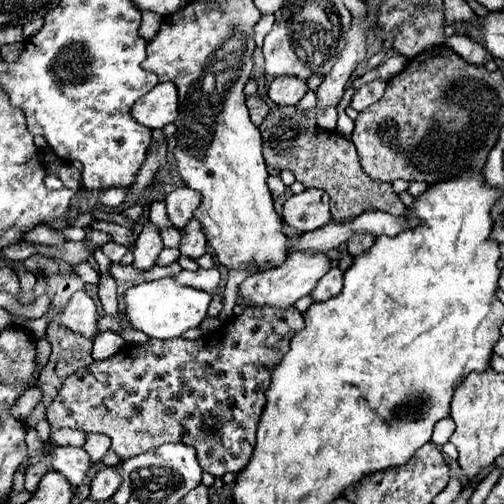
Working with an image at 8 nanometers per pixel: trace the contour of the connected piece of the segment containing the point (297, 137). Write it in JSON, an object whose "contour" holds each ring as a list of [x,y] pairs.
{"contour":[[[271,106],[271,112],[267,114],[267,118],[263,120],[263,124],[259,126],[261,130],[261,138],[263,138],[263,156],[265,156],[265,164],[277,170],[291,170],[295,174],[295,180],[301,182],[307,188],[319,188],[325,190],[331,198],[331,216],[337,222],[343,220],[353,220],[363,212],[369,210],[379,210],[379,212],[387,212],[391,216],[403,216],[403,212],[407,210],[403,206],[403,202],[399,200],[399,196],[391,190],[391,184],[385,182],[377,182],[371,180],[361,168],[359,168],[359,158],[357,158],[357,150],[355,144],[337,134],[334,131],[326,131],[321,128],[315,128],[305,116],[305,110],[297,108],[297,106]]]}

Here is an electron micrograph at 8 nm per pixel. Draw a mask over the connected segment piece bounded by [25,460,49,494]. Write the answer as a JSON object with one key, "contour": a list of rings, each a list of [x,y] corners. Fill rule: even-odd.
{"contour":[[[41,460],[41,462],[37,462],[35,466],[29,466],[27,470],[25,470],[25,490],[29,492],[29,494],[33,494],[35,490],[37,490],[37,484],[39,484],[39,480],[43,478],[43,474],[49,470],[49,462],[47,460]]]}

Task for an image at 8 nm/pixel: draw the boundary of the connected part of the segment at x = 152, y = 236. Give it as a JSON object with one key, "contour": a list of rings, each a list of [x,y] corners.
{"contour":[[[147,222],[143,226],[143,232],[139,234],[139,240],[137,240],[135,248],[133,248],[133,254],[135,254],[133,266],[137,270],[149,270],[155,264],[161,250],[163,250],[163,242],[161,242],[159,232],[153,224]]]}

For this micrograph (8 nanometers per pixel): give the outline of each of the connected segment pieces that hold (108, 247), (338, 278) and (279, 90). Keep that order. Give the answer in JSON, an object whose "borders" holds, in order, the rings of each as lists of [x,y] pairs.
{"borders":[[[[107,242],[107,244],[103,244],[103,254],[111,260],[111,262],[121,262],[121,258],[125,256],[125,252],[127,252],[127,248],[125,246],[119,246],[117,242]]],[[[331,268],[315,286],[315,290],[311,292],[315,302],[323,302],[333,298],[335,294],[339,294],[343,288],[343,272],[339,268]]],[[[279,76],[273,78],[269,86],[269,98],[275,104],[297,104],[307,94],[307,80],[297,76]]]]}

